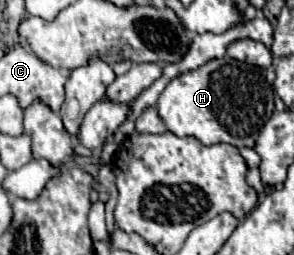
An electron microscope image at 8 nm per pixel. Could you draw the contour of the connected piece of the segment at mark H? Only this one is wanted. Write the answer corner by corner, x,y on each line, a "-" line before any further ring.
228,56
176,76
158,98
158,114
166,128
176,136
194,136
206,146
226,142
236,148
252,148
272,112
272,70
262,70

